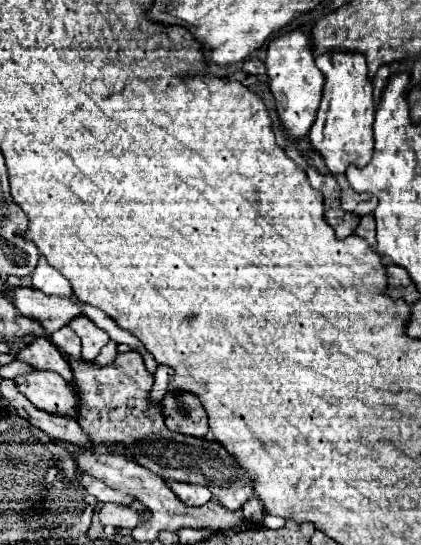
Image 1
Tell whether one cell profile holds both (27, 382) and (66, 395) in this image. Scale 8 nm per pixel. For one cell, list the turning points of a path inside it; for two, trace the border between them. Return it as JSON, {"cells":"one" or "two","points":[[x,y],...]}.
{"cells":"one","points":[[47,386]]}

